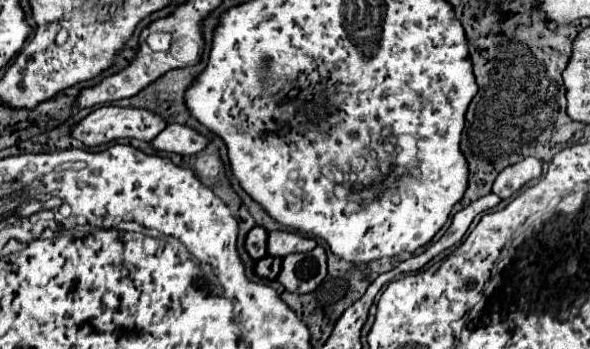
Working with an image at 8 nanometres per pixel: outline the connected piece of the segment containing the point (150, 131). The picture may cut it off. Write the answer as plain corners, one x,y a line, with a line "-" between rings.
99,107
95,111
91,111
85,119
81,119
79,123
75,123
71,127
71,137
81,141
85,147
95,147
95,145
103,145
115,139
141,139
141,141
151,141
153,137
157,137
157,133
161,133
165,129
165,121
145,109
125,109
125,107

